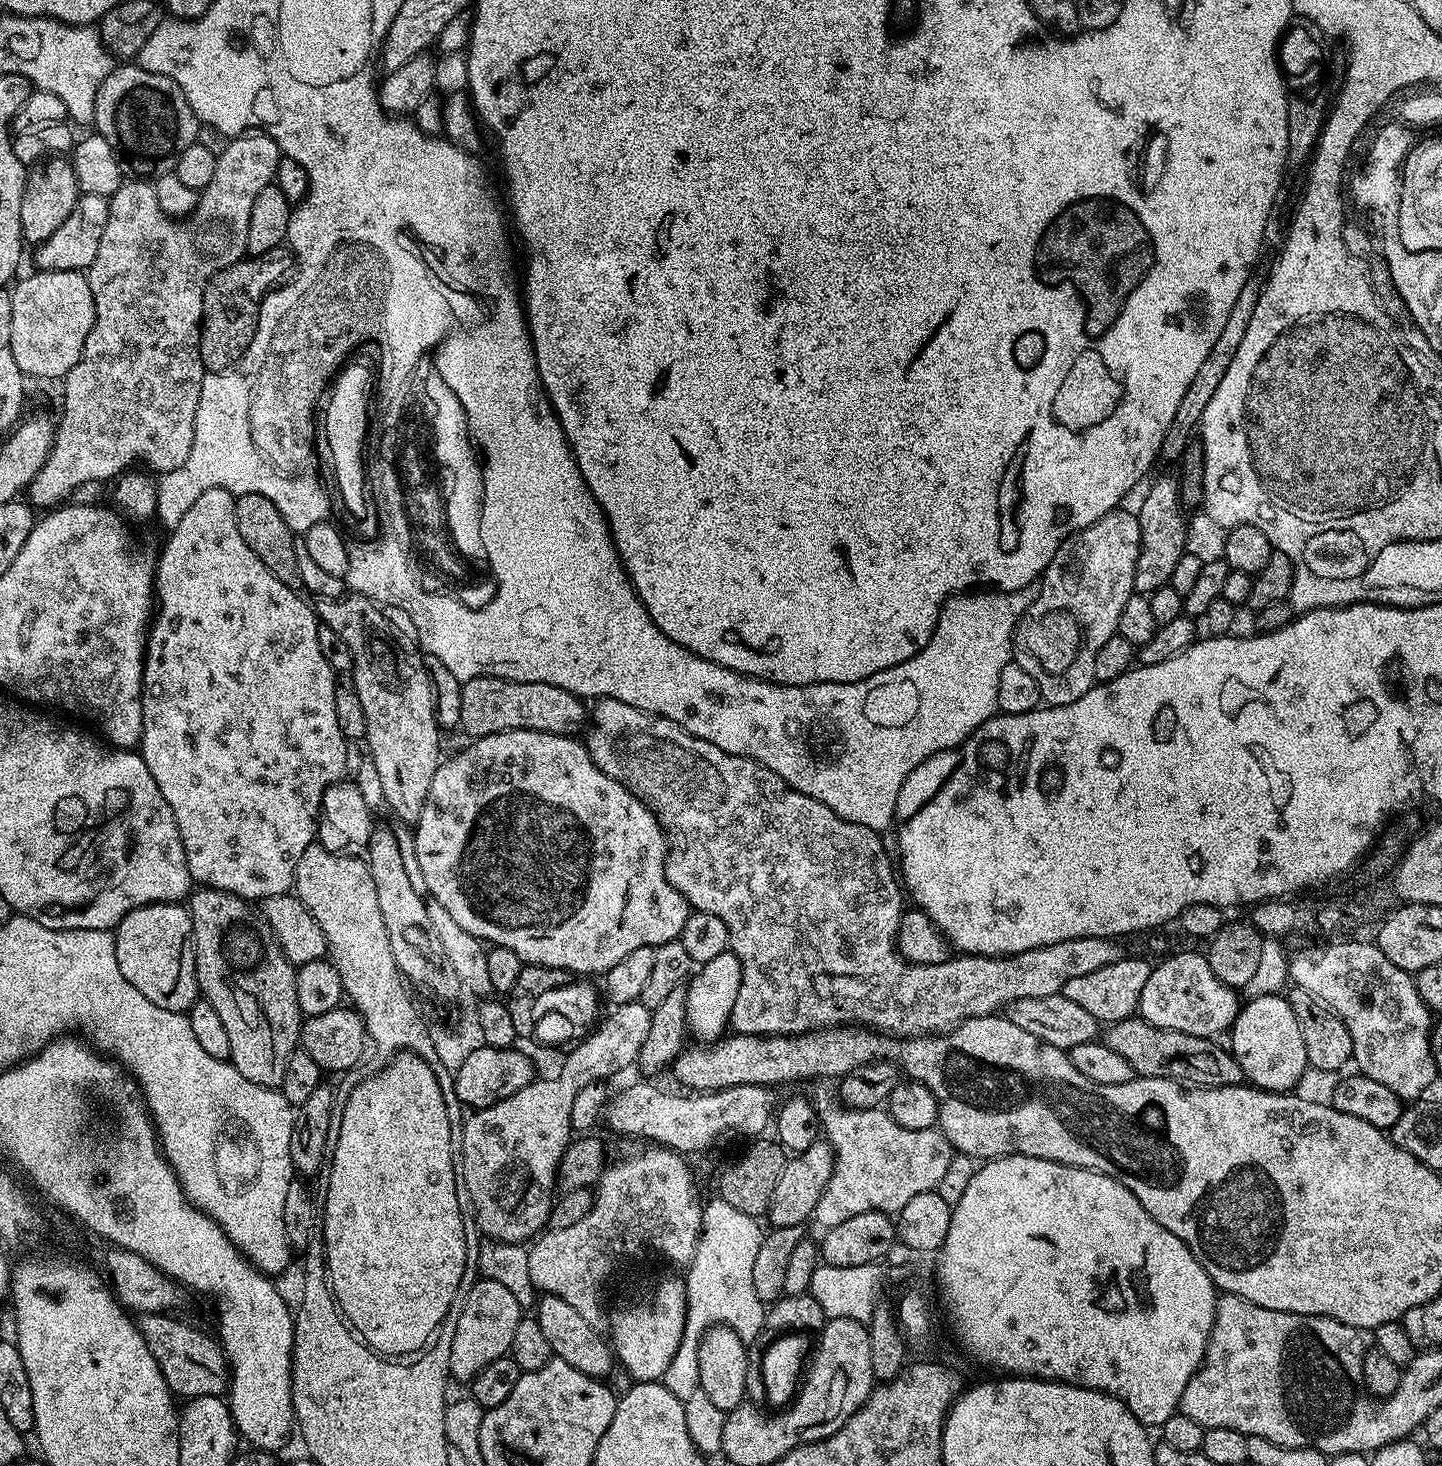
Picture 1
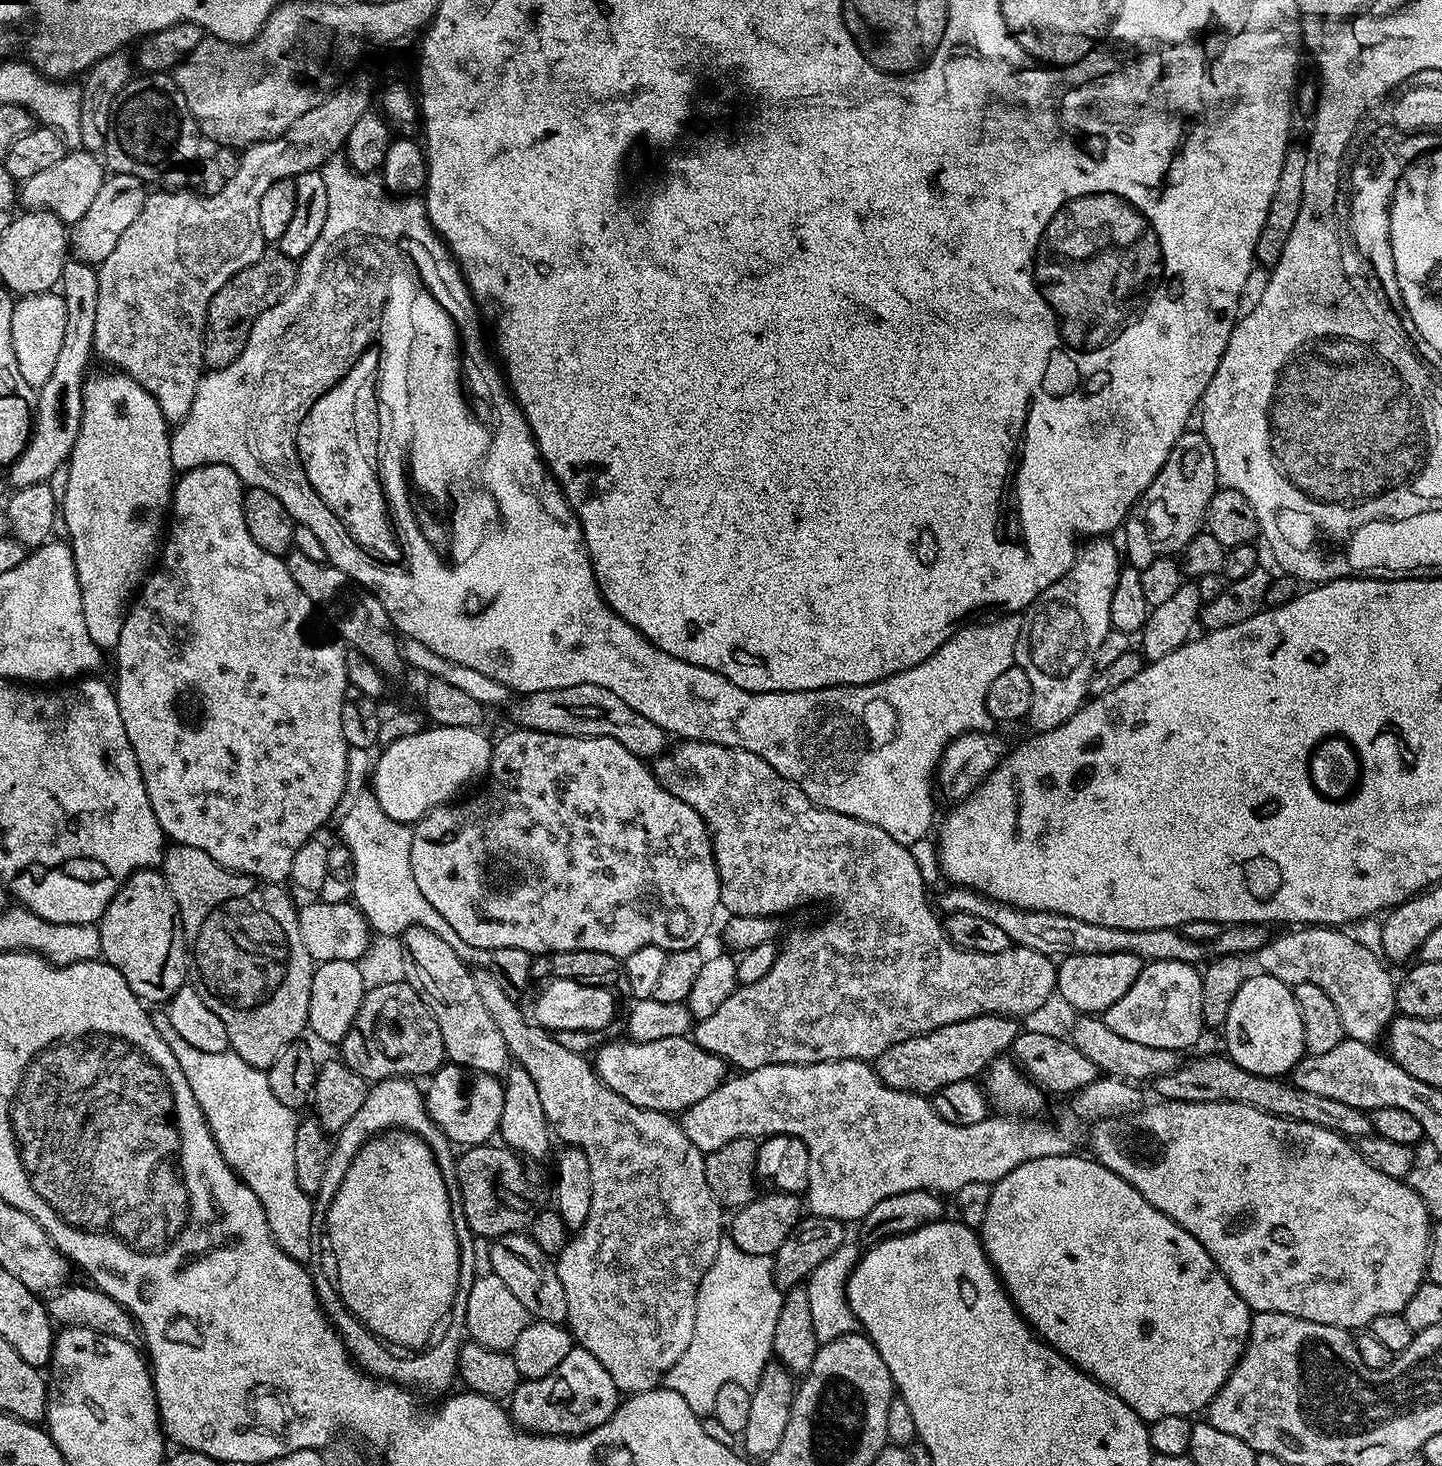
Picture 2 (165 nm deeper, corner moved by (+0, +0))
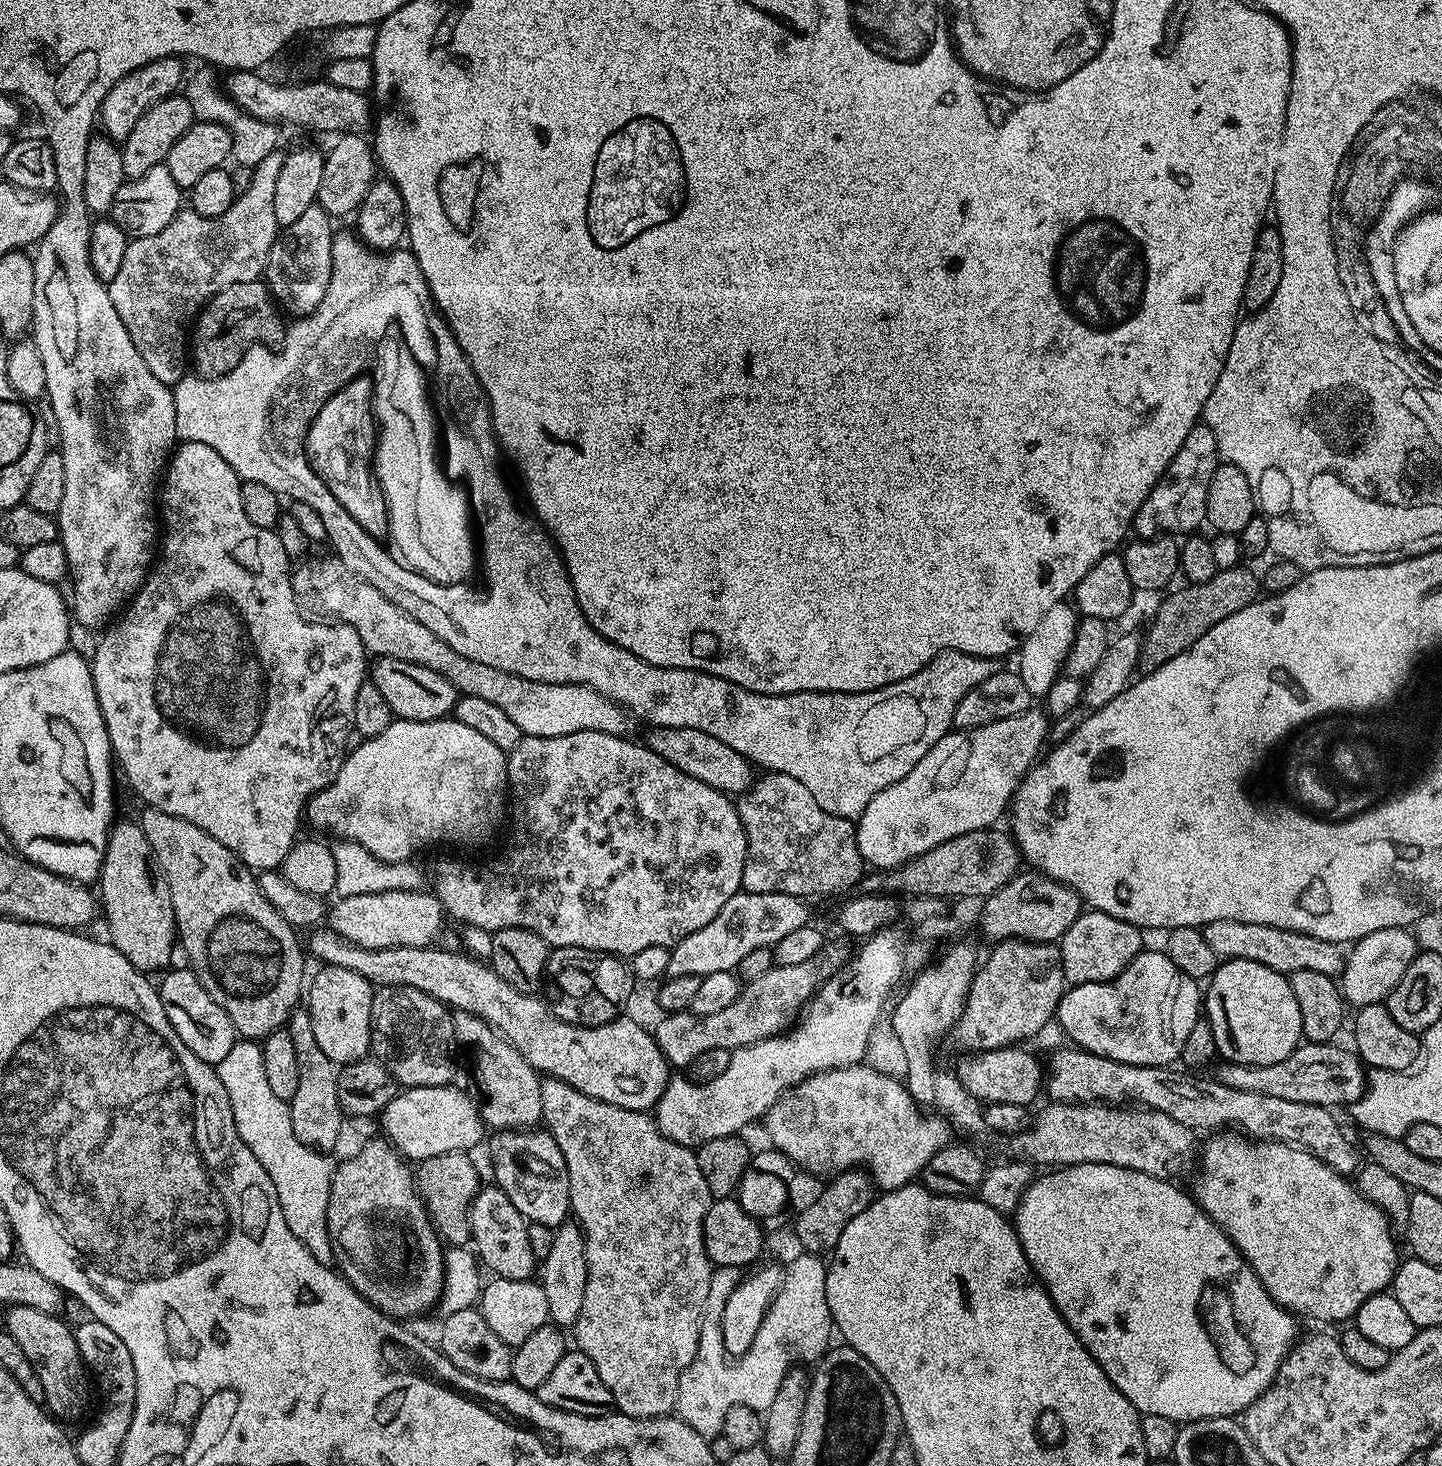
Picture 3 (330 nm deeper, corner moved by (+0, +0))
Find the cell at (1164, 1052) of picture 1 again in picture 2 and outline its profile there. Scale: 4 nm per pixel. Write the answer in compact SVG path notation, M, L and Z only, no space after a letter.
M1227 1055L1200 1056L1197 1060L1192 1060L1187 1064L1188 1061L1183 1066L1175 1068L1170 1074L1160 1076L1154 1081L1157 1097L1190 1102L1229 1100L1239 1104L1249 1104L1258 1110L1287 1120L1310 1122L1314 1126L1334 1130L1340 1136L1359 1138L1373 1135L1372 1117L1365 1109L1346 1106L1346 1102L1326 1098L1323 1094L1310 1094L1310 1090L1302 1090L1284 1078L1255 1076L1250 1074L1250 1070L1242 1070L1242 1066L1229 1060Z

